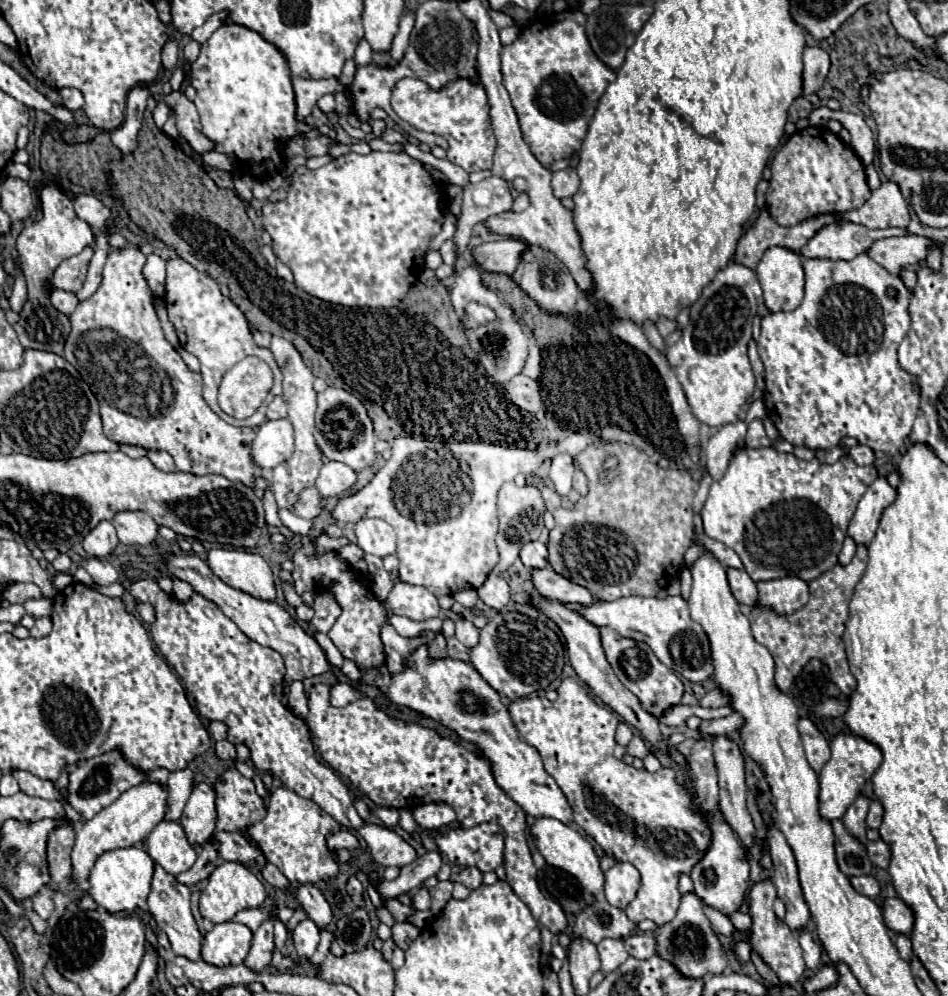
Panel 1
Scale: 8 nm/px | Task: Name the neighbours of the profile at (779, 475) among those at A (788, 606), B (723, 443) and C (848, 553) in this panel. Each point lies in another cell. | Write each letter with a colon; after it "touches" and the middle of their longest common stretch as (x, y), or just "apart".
A: touches (784, 577)
B: touches (729, 463)
C: touches (841, 549)

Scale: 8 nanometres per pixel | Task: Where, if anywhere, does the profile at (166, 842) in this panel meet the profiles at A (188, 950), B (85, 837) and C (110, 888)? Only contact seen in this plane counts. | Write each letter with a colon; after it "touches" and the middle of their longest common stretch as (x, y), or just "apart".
A: touches (165, 869)
B: touches (151, 831)
C: touches (149, 855)

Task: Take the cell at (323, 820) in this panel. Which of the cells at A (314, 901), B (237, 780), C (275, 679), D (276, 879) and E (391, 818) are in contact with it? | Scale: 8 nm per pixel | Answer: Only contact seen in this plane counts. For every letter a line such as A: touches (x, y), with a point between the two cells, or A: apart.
A: touches (305, 884)
B: touches (260, 819)
C: touches (313, 801)
D: touches (280, 871)
E: apart

